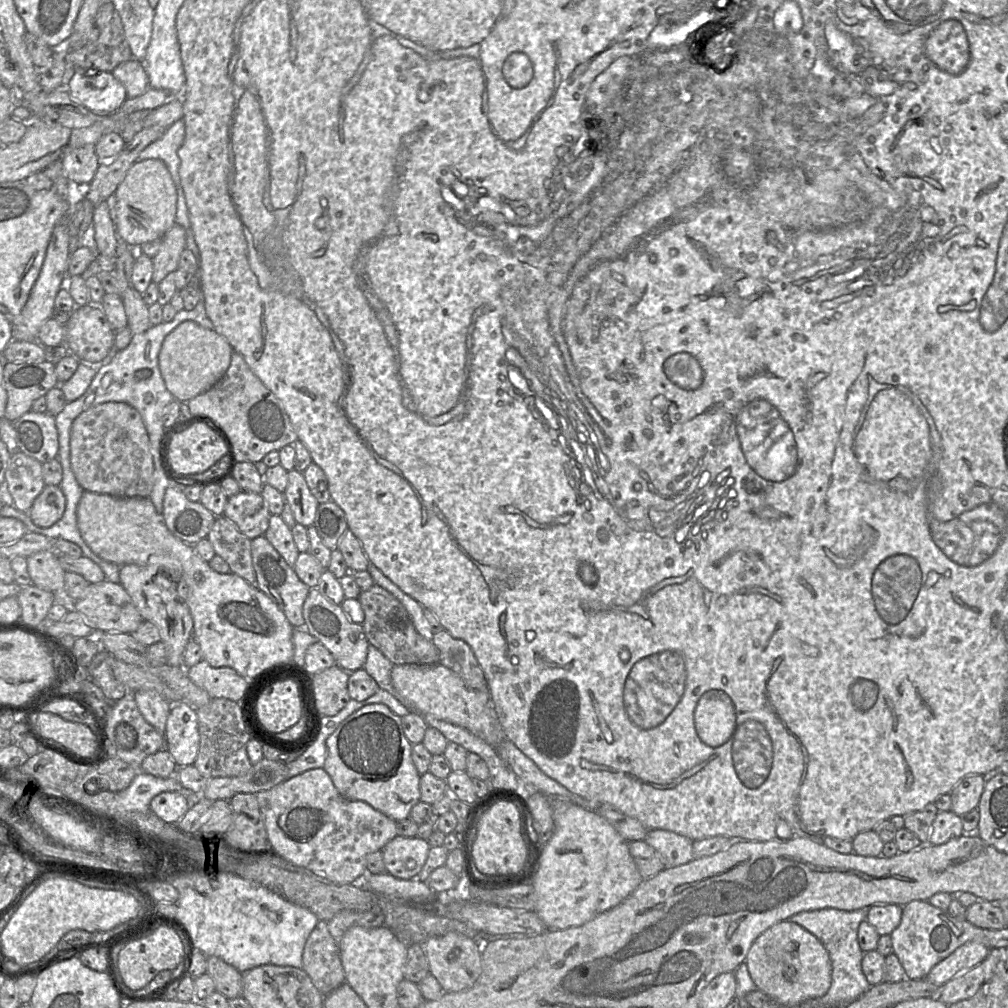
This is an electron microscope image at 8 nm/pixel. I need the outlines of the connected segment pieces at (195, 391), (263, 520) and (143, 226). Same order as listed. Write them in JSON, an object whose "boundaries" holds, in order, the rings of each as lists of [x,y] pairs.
{"boundaries":[[[[186,320],[179,324],[165,337],[158,356],[161,375],[174,400],[188,402],[213,387],[226,373],[233,352],[229,342],[215,330],[204,328],[192,320]]],[[[240,491],[228,497],[223,516],[233,521],[252,540],[265,534],[271,513],[261,494]]],[[[159,159],[136,161],[117,187],[111,200],[111,216],[119,239],[132,248],[161,240],[175,224],[177,190],[165,163]]]]}

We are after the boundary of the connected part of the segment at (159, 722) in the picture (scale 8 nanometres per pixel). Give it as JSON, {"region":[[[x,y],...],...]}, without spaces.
{"region":[[[154,691],[131,692],[144,719],[160,733],[164,733],[172,704]]]}

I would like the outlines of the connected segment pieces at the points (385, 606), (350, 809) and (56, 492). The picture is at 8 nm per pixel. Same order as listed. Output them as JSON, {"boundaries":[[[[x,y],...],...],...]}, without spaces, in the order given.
{"boundaries":[[[[374,584],[358,597],[365,619],[362,623],[369,643],[395,664],[438,664],[439,650],[416,630],[404,605],[385,588]]],[[[324,768],[309,769],[282,783],[256,793],[269,840],[269,853],[305,867],[337,884],[360,882],[366,875],[367,855],[381,850],[397,836],[396,821],[370,804],[342,796]]],[[[46,485],[33,502],[28,515],[40,528],[48,528],[58,522],[64,514],[66,498],[60,486]]]]}

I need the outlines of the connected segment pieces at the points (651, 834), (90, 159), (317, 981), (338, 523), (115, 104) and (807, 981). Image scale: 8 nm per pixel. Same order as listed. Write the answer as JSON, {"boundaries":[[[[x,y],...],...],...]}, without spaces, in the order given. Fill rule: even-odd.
{"boundaries":[[[[649,829],[644,841],[656,850],[666,868],[686,864],[694,859],[693,841],[677,833]]],[[[83,146],[67,152],[62,157],[62,168],[72,185],[83,190],[90,184],[101,164],[95,146]]],[[[319,921],[308,937],[303,951],[302,970],[324,996],[345,983],[339,948],[329,933],[327,921]]],[[[332,499],[318,506],[313,525],[331,550],[338,548],[340,537],[348,529],[344,511]]],[[[69,67],[65,88],[72,99],[93,113],[116,112],[127,99],[125,87],[111,72]]],[[[787,920],[772,925],[755,939],[745,963],[756,990],[784,1006],[822,997],[831,986],[831,960],[824,945],[809,931]]]]}

